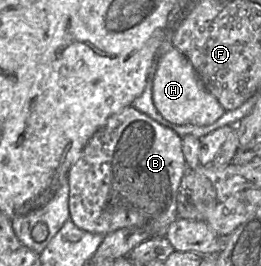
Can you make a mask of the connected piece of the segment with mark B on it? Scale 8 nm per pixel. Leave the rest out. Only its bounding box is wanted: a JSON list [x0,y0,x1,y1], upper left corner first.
[68,105,189,237]

